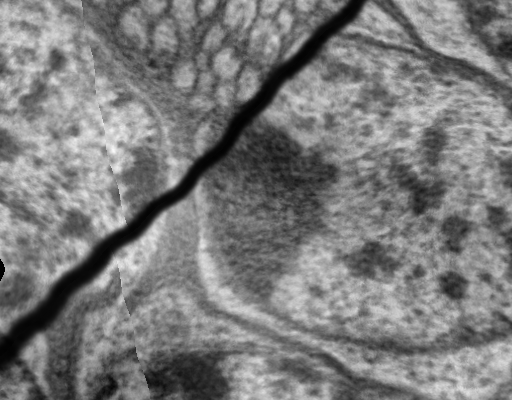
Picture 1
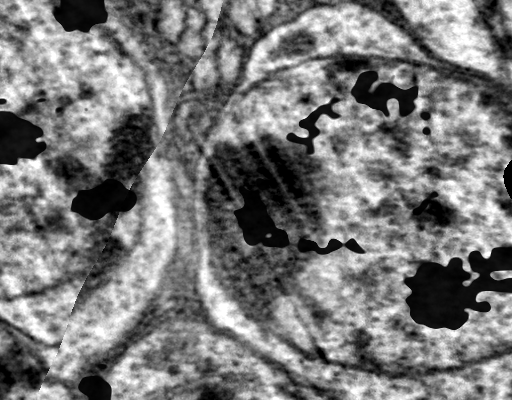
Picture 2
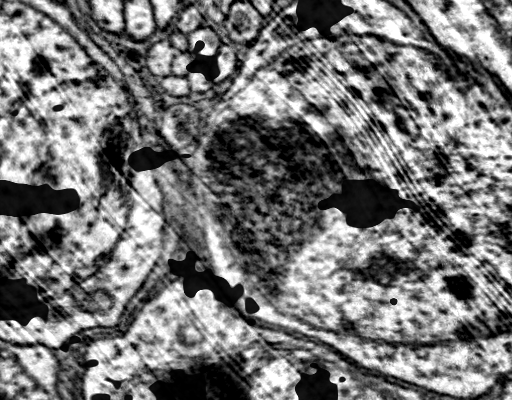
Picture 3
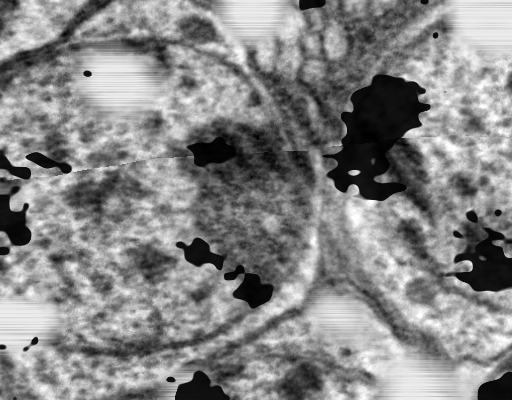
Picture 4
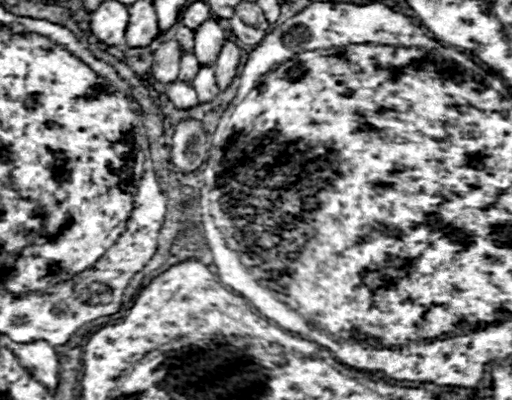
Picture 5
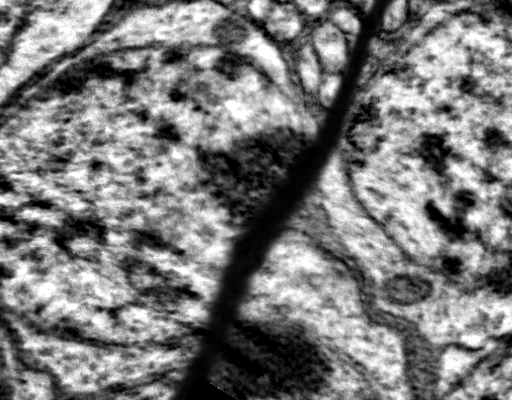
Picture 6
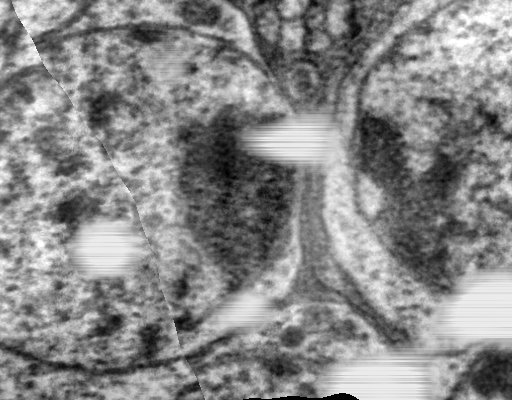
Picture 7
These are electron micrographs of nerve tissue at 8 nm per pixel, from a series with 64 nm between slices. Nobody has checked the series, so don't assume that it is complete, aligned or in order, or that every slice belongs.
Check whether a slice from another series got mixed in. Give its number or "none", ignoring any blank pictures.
none

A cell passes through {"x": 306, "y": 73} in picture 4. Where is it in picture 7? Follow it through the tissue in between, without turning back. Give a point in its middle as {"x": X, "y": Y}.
{"x": 318, "y": 42}

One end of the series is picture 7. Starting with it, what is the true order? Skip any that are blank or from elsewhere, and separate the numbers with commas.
7, 2, 4, 1, 3, 5, 6

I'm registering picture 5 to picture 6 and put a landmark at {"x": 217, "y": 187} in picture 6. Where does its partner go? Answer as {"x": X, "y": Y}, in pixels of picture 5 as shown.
{"x": 321, "y": 173}

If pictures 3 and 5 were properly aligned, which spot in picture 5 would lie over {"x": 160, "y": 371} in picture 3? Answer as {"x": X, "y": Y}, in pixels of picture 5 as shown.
{"x": 165, "y": 353}

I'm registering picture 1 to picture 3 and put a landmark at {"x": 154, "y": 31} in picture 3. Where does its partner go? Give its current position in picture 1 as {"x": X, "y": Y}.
{"x": 176, "y": 57}

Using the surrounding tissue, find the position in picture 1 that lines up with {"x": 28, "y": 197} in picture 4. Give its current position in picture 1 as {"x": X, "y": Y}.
{"x": 489, "y": 181}

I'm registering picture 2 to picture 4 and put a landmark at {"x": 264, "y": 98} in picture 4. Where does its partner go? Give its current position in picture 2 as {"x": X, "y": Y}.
{"x": 228, "y": 114}

